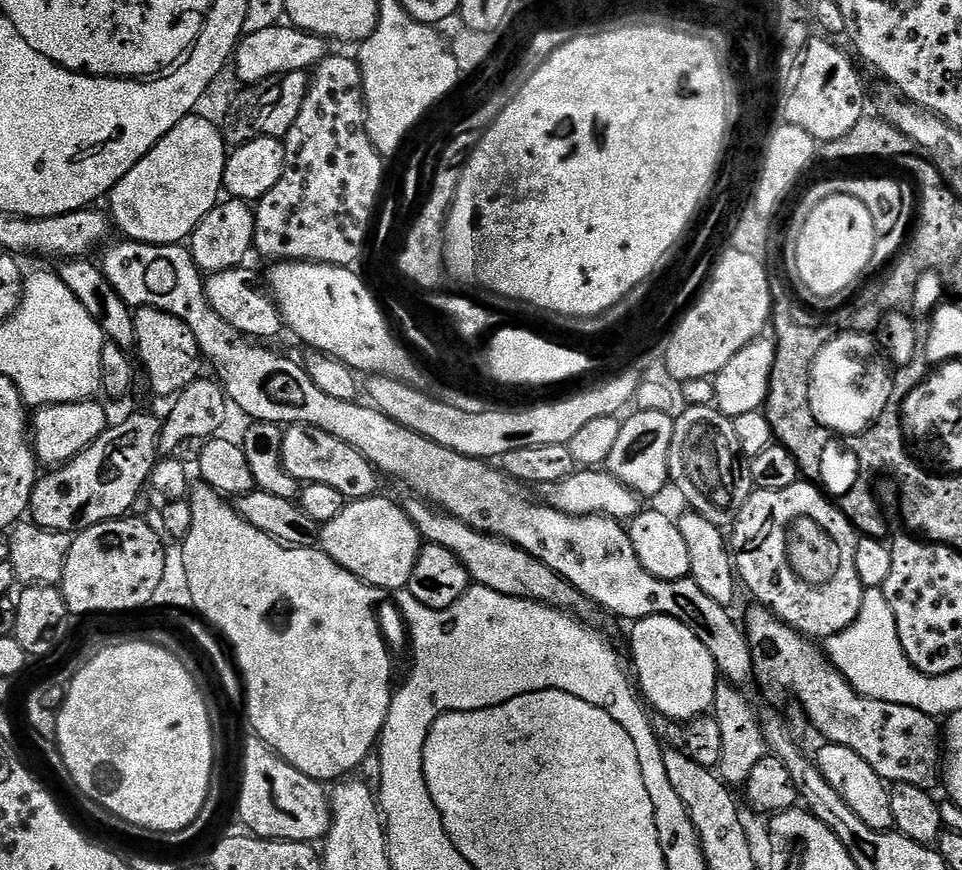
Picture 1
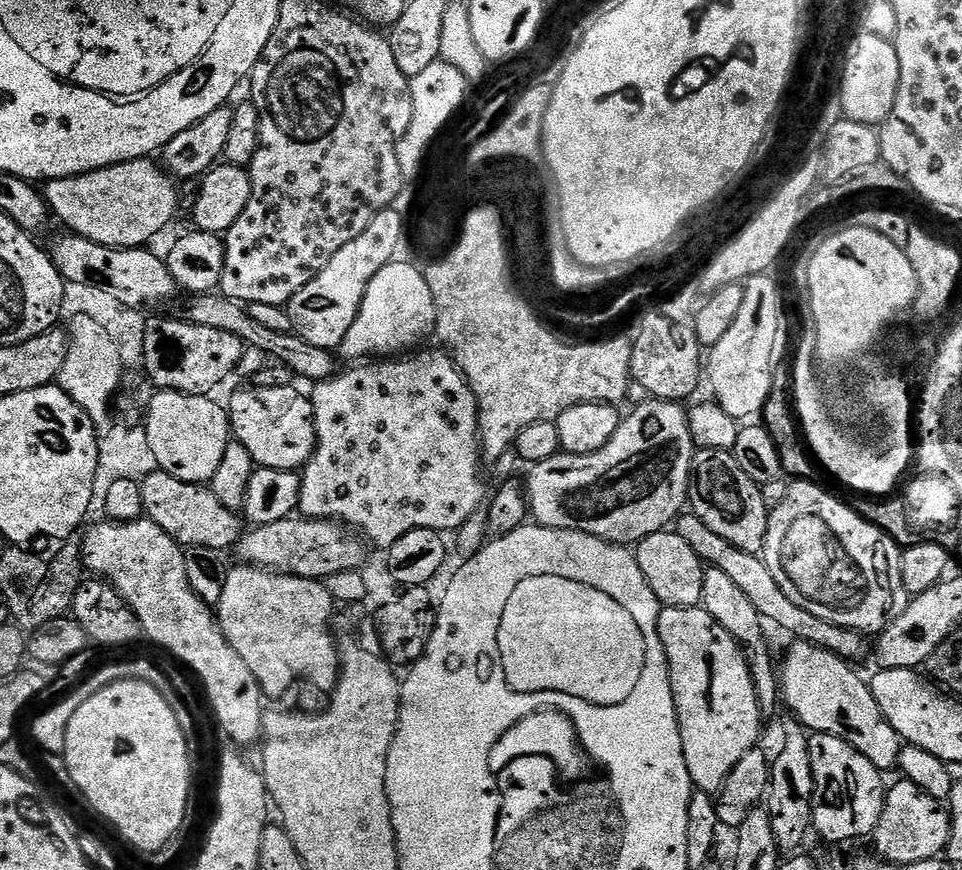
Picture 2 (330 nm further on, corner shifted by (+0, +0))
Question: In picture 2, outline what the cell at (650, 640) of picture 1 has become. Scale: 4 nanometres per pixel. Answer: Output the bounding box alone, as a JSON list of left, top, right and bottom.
[658,606,762,793]

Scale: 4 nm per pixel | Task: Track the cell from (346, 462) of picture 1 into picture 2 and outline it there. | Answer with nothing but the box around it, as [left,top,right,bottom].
[226,386,316,472]

